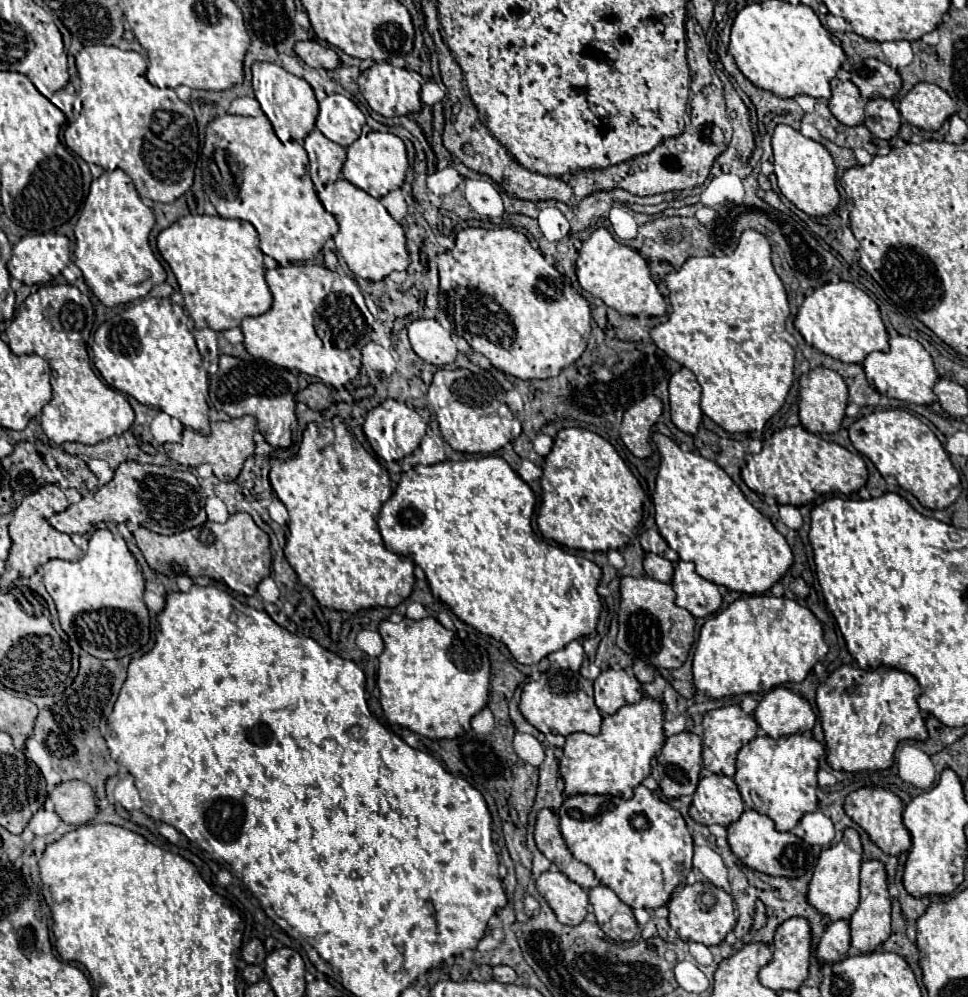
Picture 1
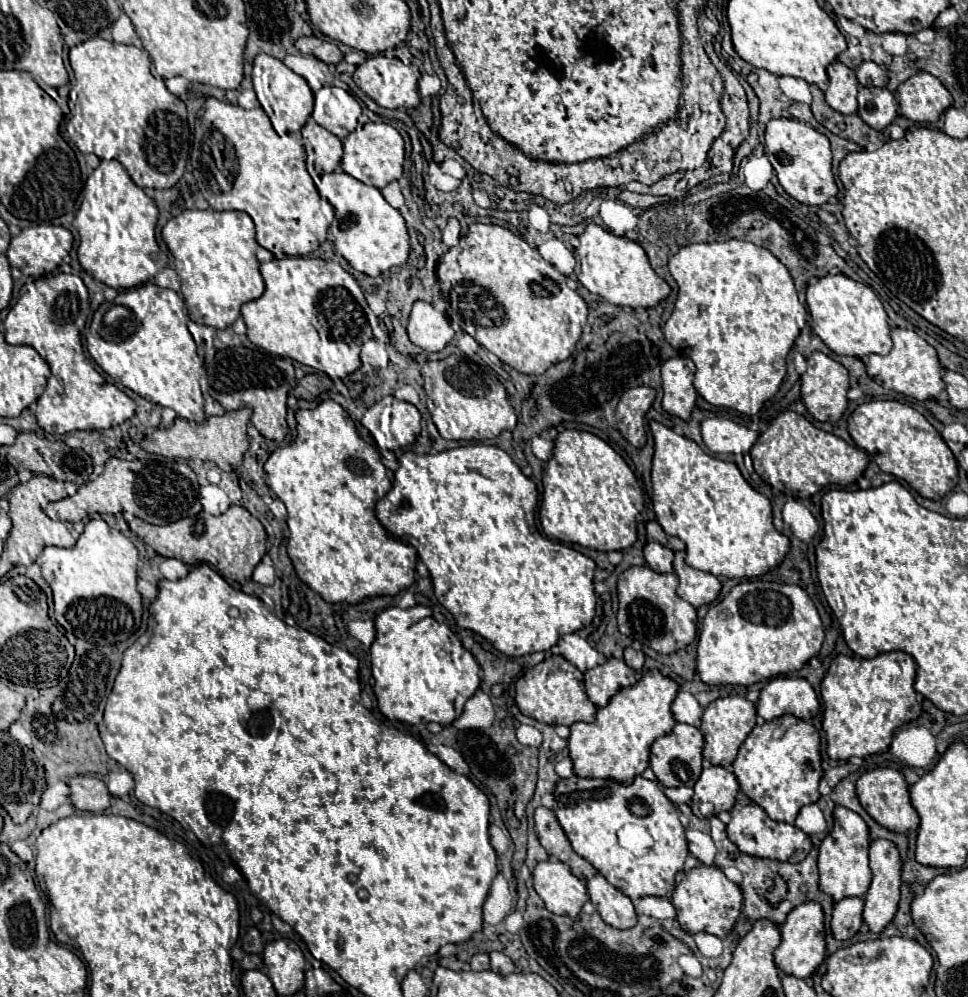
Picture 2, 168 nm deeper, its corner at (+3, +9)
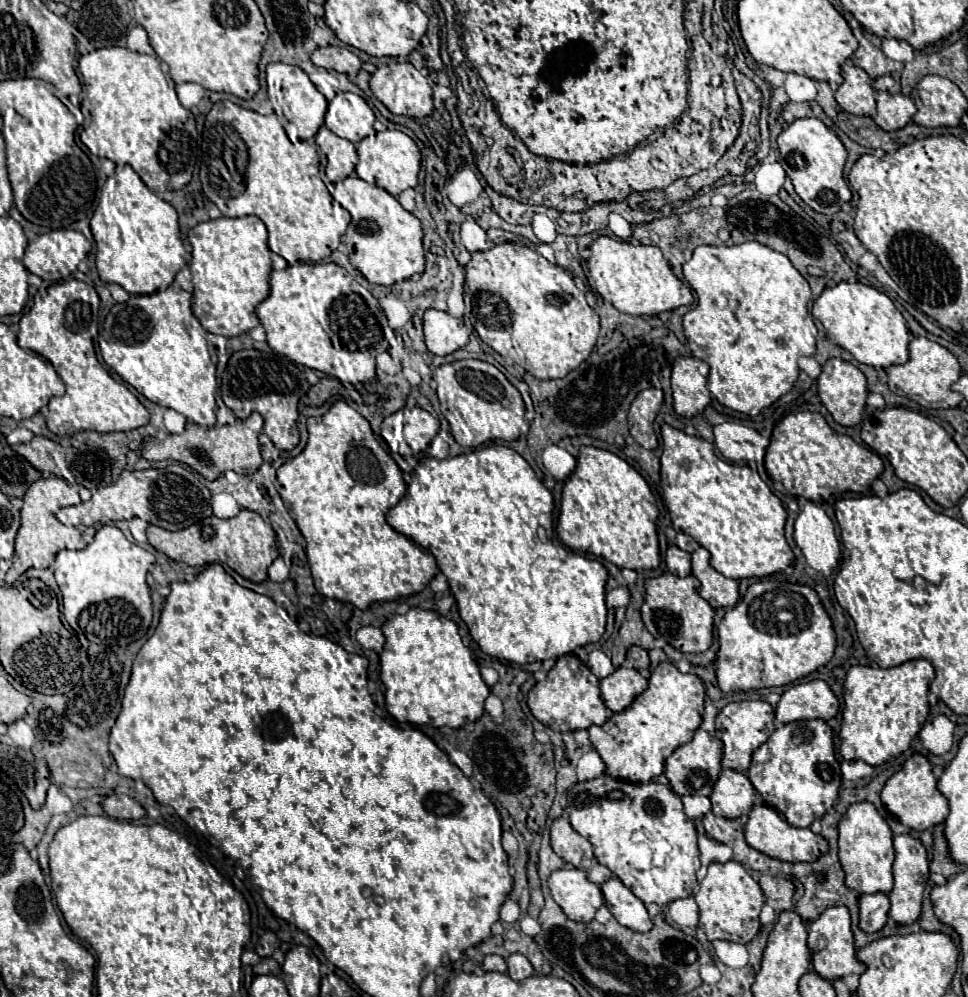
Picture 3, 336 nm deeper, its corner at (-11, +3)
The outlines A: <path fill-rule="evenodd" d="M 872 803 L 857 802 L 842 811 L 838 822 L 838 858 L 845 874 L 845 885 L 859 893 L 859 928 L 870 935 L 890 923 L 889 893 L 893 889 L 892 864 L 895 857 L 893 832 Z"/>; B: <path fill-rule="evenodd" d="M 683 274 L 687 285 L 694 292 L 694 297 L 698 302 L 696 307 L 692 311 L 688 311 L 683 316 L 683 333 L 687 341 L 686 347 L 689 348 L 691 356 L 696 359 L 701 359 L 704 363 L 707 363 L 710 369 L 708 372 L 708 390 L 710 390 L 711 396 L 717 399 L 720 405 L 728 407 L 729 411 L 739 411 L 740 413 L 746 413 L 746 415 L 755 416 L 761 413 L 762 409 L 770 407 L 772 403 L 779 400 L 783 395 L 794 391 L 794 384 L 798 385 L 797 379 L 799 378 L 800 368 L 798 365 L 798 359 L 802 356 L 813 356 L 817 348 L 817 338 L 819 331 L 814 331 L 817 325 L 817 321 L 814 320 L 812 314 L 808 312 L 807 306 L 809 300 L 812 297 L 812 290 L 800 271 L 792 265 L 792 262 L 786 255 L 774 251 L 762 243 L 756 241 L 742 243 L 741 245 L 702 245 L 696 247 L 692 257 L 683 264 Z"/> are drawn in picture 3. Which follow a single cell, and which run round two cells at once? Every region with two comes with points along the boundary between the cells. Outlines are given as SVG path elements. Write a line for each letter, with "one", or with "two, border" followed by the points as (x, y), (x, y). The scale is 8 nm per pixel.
A: two, border (888, 894), (873, 892), (859, 896)
B: one

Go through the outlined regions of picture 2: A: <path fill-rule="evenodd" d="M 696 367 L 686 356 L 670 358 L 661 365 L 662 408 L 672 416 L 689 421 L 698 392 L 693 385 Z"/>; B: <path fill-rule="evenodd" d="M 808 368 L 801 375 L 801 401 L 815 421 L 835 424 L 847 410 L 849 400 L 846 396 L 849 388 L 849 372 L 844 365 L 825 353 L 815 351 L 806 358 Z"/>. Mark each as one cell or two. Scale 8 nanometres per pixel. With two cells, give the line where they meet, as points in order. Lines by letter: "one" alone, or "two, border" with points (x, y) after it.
A: one
B: one

